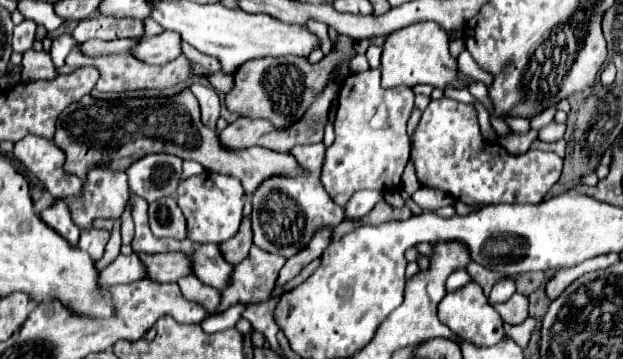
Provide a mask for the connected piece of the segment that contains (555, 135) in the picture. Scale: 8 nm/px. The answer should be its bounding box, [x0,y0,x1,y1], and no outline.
[537,123,565,143]

